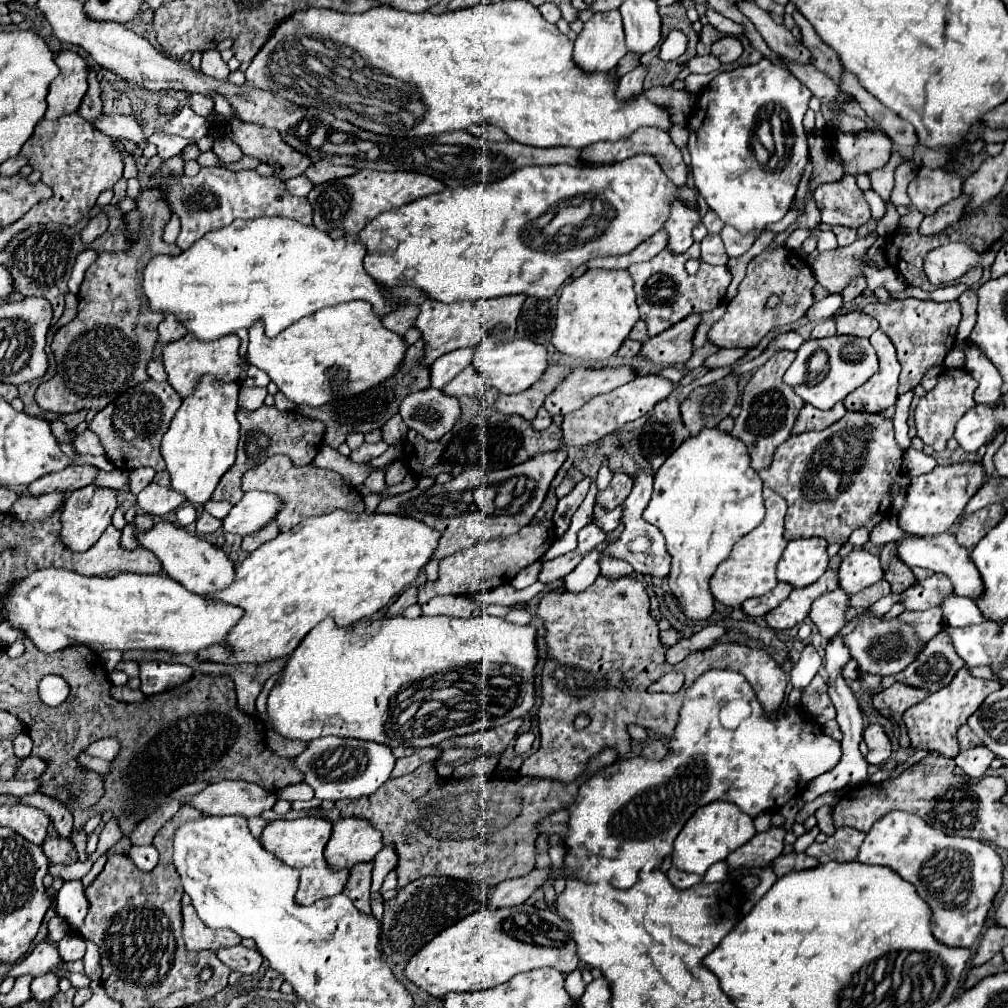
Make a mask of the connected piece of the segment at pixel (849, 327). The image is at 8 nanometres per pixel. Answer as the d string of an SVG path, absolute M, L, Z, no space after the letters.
M851 311L837 317L837 333L839 335L855 335L855 337L871 337L871 333L879 327L879 323L863 313L863 311Z

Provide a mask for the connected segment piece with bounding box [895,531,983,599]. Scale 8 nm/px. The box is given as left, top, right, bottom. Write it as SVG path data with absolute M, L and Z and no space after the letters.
M949 531L935 535L935 537L907 537L907 539L895 543L895 551L897 551L897 557L911 569L913 567L925 567L925 569L931 569L931 571L937 571L937 573L945 573L951 579L957 595L971 597L971 599L981 595L979 591L983 587L981 587L979 571L973 567L967 549L961 547Z

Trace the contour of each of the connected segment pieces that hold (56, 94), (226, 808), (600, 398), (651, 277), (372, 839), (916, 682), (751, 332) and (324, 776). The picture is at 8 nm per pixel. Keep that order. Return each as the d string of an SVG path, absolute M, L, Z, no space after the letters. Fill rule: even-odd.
M61 51L55 59L59 65L59 75L49 85L47 113L45 119L59 119L61 115L75 113L87 93L89 65L83 57L73 51Z
M219 781L211 783L199 795L185 797L183 805L195 807L203 815L243 815L257 817L261 811L271 809L277 797L255 783L245 781Z
M645 375L645 377L635 377L633 381L625 383L623 387L617 387L611 393L597 395L591 401L587 401L583 407L579 407L577 411L563 417L563 423L561 423L563 443L567 447L581 447L581 445L595 443L601 437L605 437L609 433L613 433L615 429L623 427L625 423L647 415L671 391L673 391L673 383L669 379L665 379L661 375Z
M693 243L681 255L669 255L669 251L663 249L651 261L637 263L637 265L627 269L633 277L633 289L637 293L637 305L639 305L641 317L647 321L649 337L673 327L675 323L689 317L691 313L705 313L705 311L715 309L719 305L721 297L725 295L725 291L731 283L729 269L725 265L701 263L701 267L695 275L687 275L685 263L691 257L699 259L699 243Z
M365 819L331 821L333 833L325 847L329 869L351 869L357 863L369 863L383 849L379 831L373 831Z
M941 633L925 645L921 655L905 671L901 671L901 675L895 675L895 681L935 693L953 681L955 673L963 665L965 661L957 655L957 651L953 651L949 635Z
M783 247L763 251L747 265L747 275L739 285L739 293L727 305L725 315L709 331L709 343L713 343L719 349L729 347L753 349L771 329L799 321L807 313L807 309L813 305L811 295L813 285L815 285L813 271L803 259L799 259L797 255L793 255ZM769 295L777 295L781 299L775 309L765 307Z
M319 737L309 743L309 749L305 749L297 759L297 769L305 775L305 783L313 787L315 799L323 801L337 801L337 799L357 799L363 795L369 795L377 791L391 775L395 767L395 755L387 745L371 743L371 741L359 741L359 739L341 739L341 737Z

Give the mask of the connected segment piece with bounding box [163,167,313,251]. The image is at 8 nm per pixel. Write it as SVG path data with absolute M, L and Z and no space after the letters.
M203 167L197 177L163 179L163 191L173 199L171 211L181 219L181 232L176 245L182 250L189 249L205 233L221 229L235 219L253 219L263 215L279 215L295 219L303 225L311 225L311 207L305 197L295 197L285 189L285 183L271 177L261 177L257 171L231 173L223 167Z

